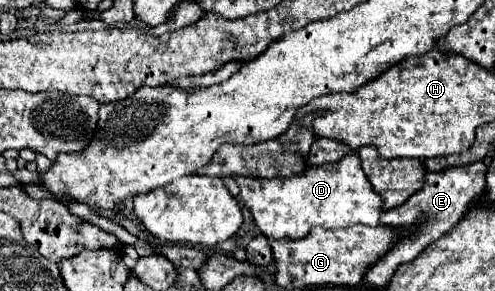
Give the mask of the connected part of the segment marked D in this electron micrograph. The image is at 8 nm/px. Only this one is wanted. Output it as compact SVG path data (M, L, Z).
M357 155L341 157L337 163L321 167L305 167L301 175L293 177L235 177L241 193L241 201L247 203L249 211L261 233L273 241L281 239L301 239L313 227L339 229L357 223L377 227L381 217L381 197L373 191L369 179L361 169L361 159Z

